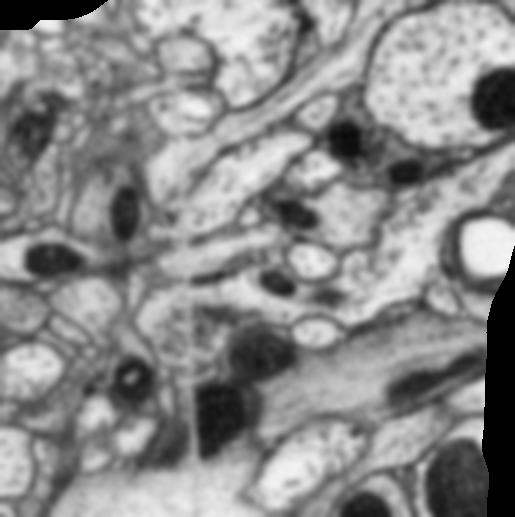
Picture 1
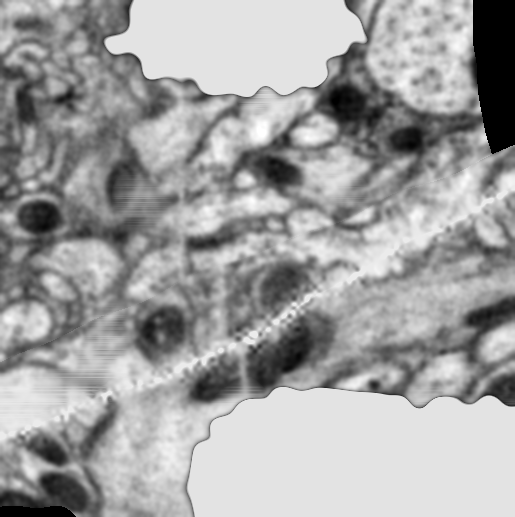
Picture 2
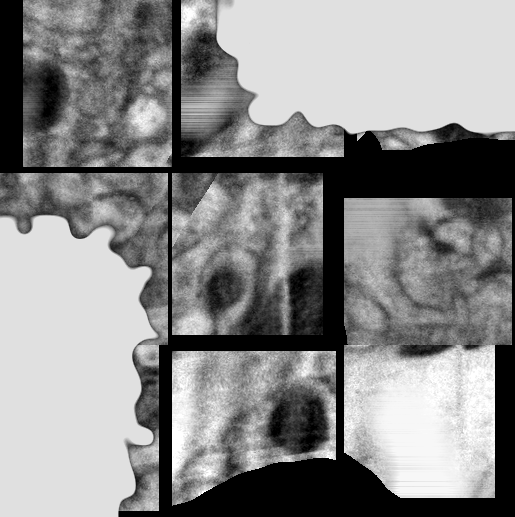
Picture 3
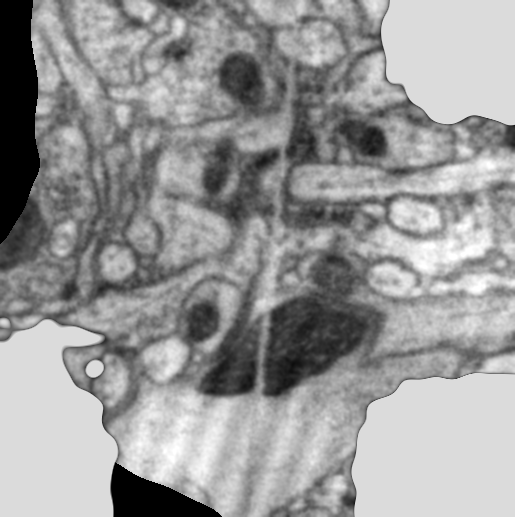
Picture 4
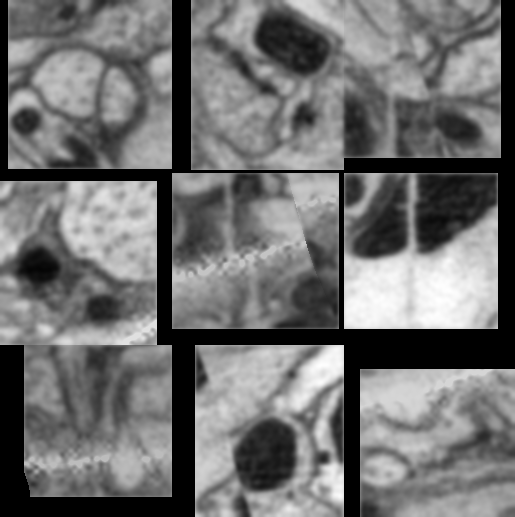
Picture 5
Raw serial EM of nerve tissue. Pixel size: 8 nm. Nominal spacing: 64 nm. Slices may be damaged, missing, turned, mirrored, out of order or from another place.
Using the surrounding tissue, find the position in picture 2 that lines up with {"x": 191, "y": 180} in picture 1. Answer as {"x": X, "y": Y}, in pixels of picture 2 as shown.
{"x": 189, "y": 142}

